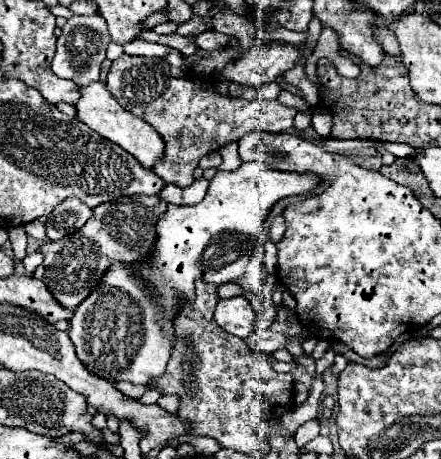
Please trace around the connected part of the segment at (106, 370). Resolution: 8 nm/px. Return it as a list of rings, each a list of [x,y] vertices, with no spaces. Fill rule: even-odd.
[[[244,162],[238,170],[222,172],[210,180],[206,198],[194,206],[168,206],[168,210],[156,222],[156,242],[150,254],[136,262],[112,262],[108,272],[104,272],[100,284],[92,290],[80,306],[74,308],[76,318],[70,320],[68,336],[74,342],[76,356],[80,362],[98,378],[108,382],[132,382],[150,384],[154,378],[164,374],[172,346],[176,340],[174,320],[182,314],[184,304],[192,304],[194,282],[202,278],[208,284],[220,286],[226,282],[236,282],[250,262],[254,248],[258,246],[258,236],[272,204],[284,196],[302,194],[312,190],[320,178],[314,174],[280,172],[268,168],[264,162]]]

